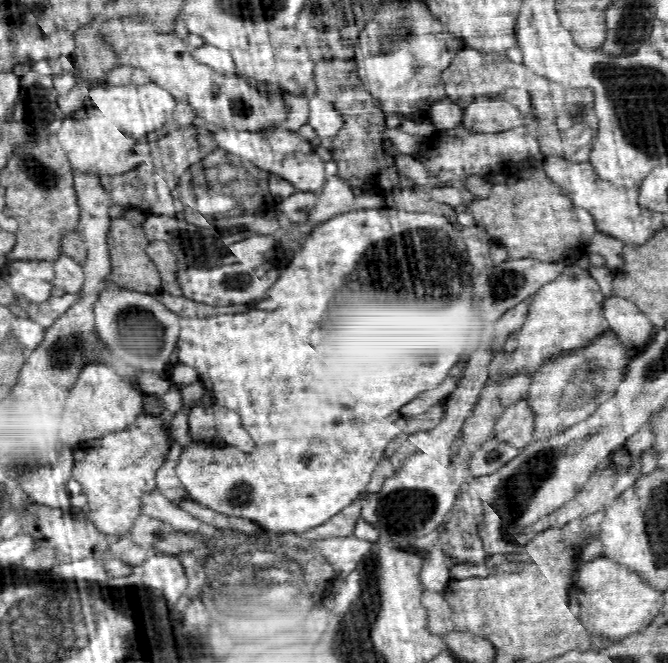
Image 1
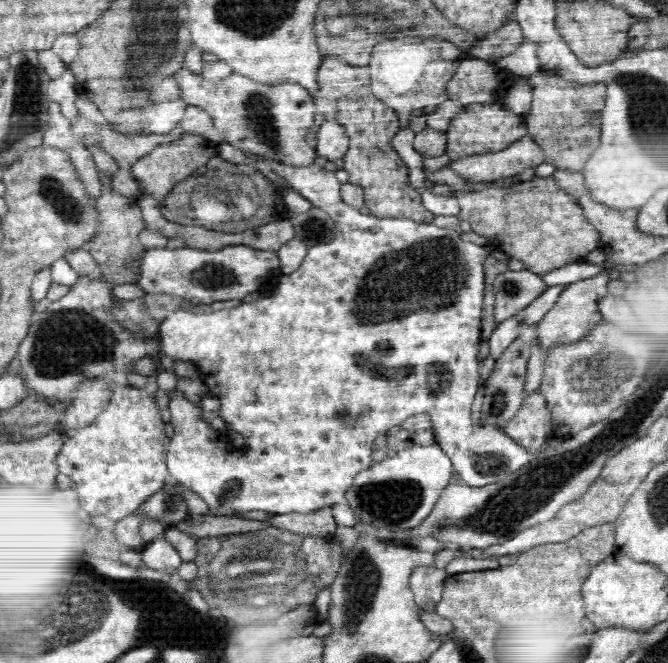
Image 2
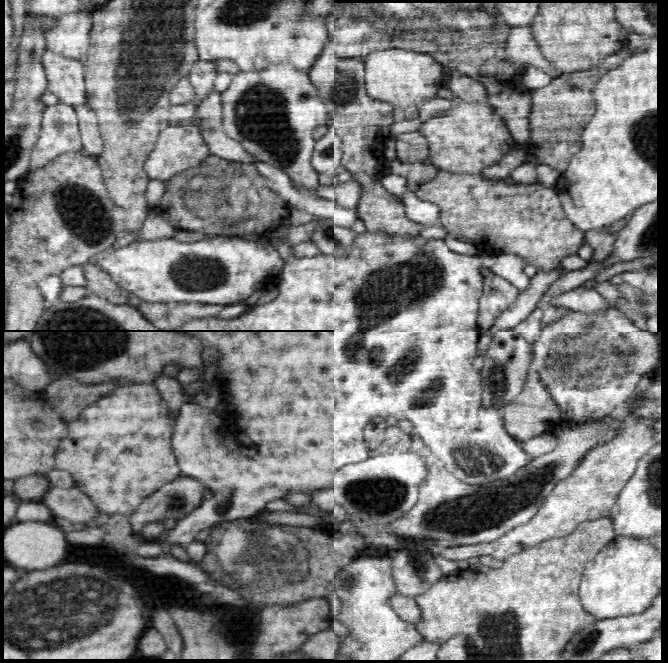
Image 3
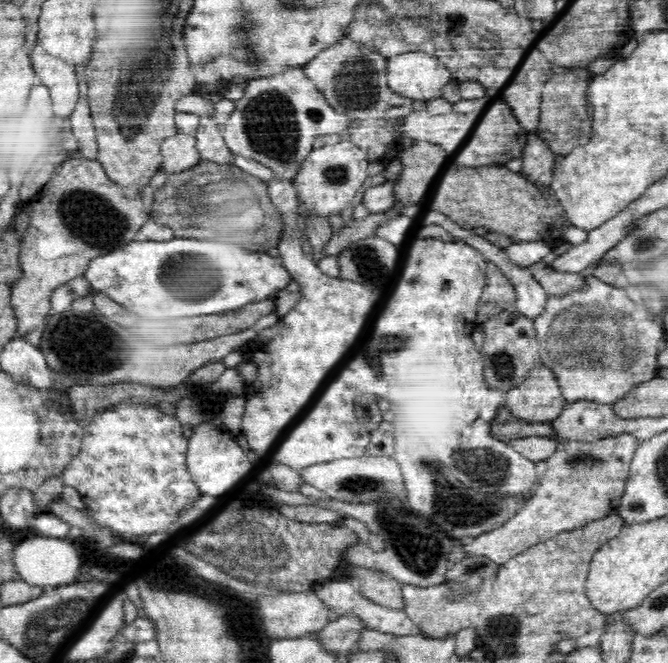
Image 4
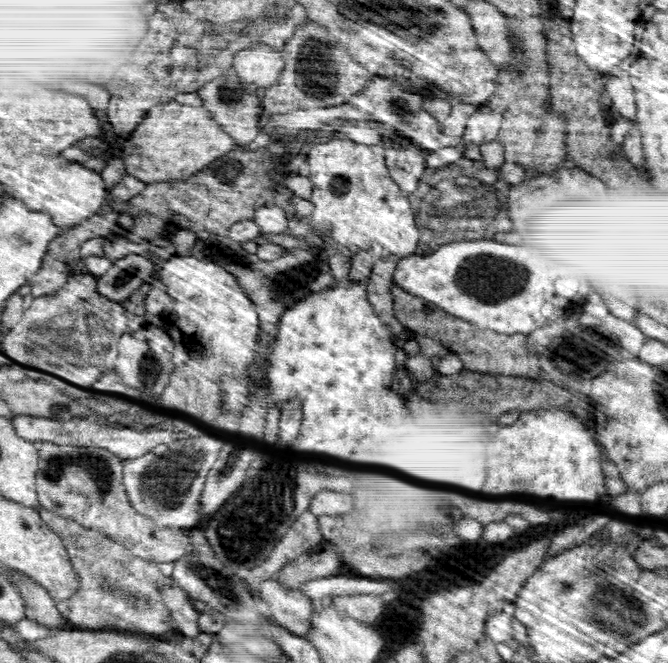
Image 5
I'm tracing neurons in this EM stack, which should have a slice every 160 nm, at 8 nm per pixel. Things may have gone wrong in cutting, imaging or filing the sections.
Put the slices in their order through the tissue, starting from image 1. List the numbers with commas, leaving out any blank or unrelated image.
1, 2, 3, 4, 5

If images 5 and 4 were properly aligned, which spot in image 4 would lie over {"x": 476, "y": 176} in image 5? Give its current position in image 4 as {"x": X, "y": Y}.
{"x": 195, "y": 175}

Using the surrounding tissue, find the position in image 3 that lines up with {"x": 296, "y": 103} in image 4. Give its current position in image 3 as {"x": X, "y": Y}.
{"x": 292, "y": 95}

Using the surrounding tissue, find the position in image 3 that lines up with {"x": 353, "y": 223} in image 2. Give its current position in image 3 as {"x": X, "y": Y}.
{"x": 342, "y": 226}

